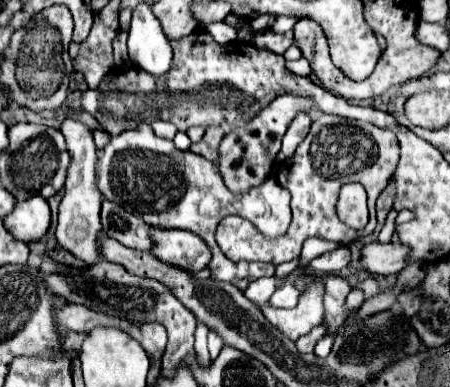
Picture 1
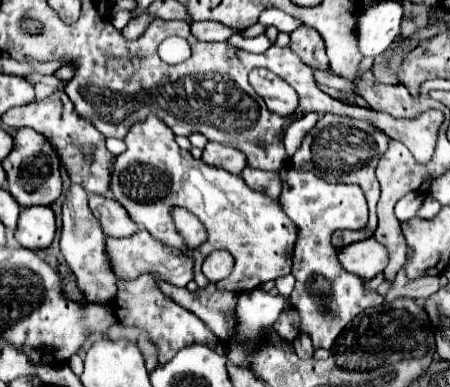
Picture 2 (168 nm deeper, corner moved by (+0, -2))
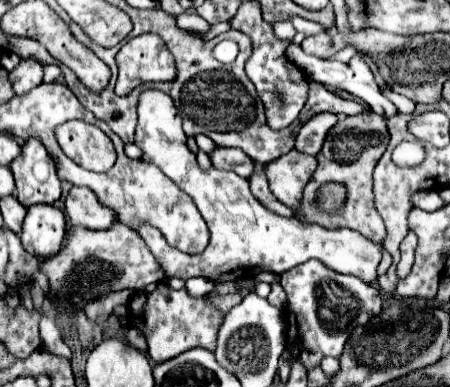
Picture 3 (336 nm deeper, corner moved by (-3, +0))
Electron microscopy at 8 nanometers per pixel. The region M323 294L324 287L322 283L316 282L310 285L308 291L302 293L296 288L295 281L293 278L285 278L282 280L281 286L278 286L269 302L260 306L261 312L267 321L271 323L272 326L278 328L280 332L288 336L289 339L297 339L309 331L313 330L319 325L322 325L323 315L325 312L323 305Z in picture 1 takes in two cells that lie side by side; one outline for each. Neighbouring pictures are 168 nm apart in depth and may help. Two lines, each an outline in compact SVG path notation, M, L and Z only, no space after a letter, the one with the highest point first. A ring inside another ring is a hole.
M285 278L282 280L281 286L278 286L271 298L269 298L268 305L272 308L288 309L294 308L301 297L302 292L296 288L293 278Z
M316 282L301 294L294 308L272 308L266 303L260 309L272 326L296 342L299 337L322 325L325 312L323 294L322 283Z

